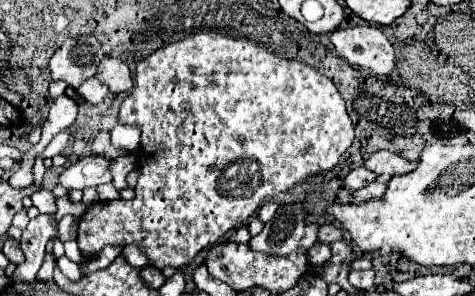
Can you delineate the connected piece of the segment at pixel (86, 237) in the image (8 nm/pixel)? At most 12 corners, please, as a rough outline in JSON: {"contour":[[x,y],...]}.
{"contour":[[193,34],[135,70],[133,200],[79,220],[85,260],[185,268],[333,170],[335,84]]}

